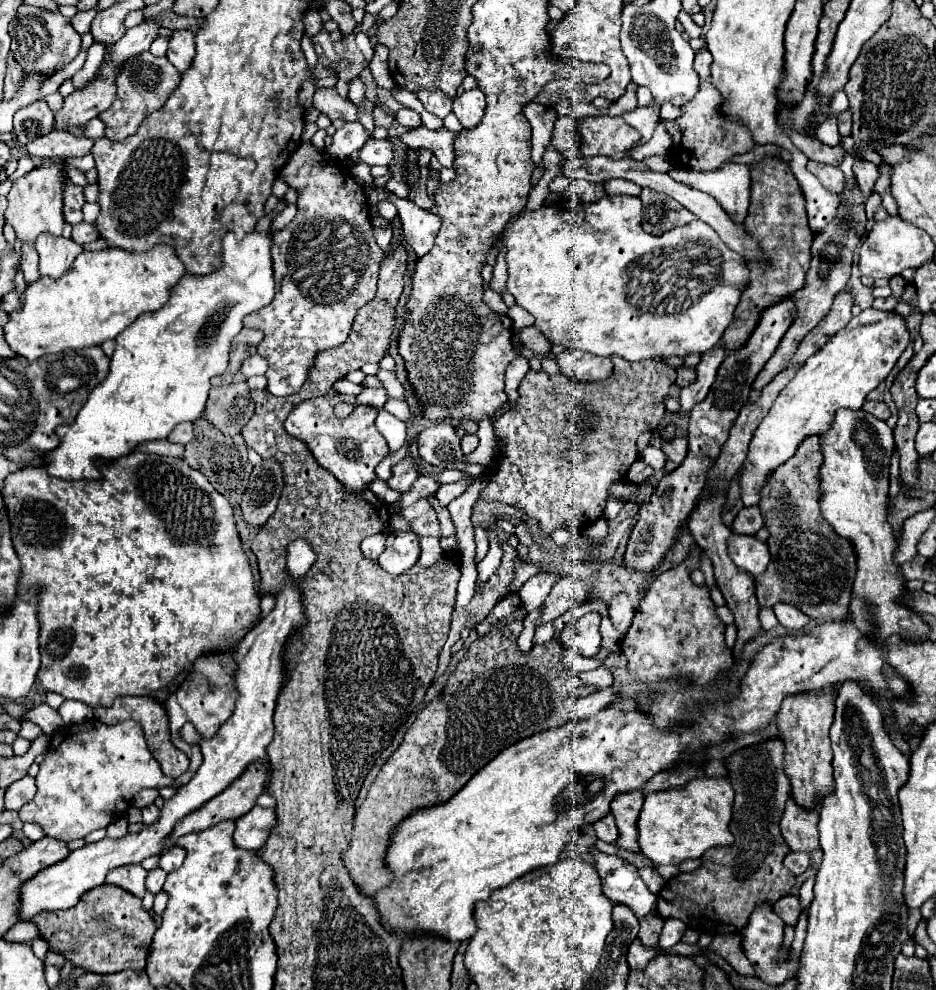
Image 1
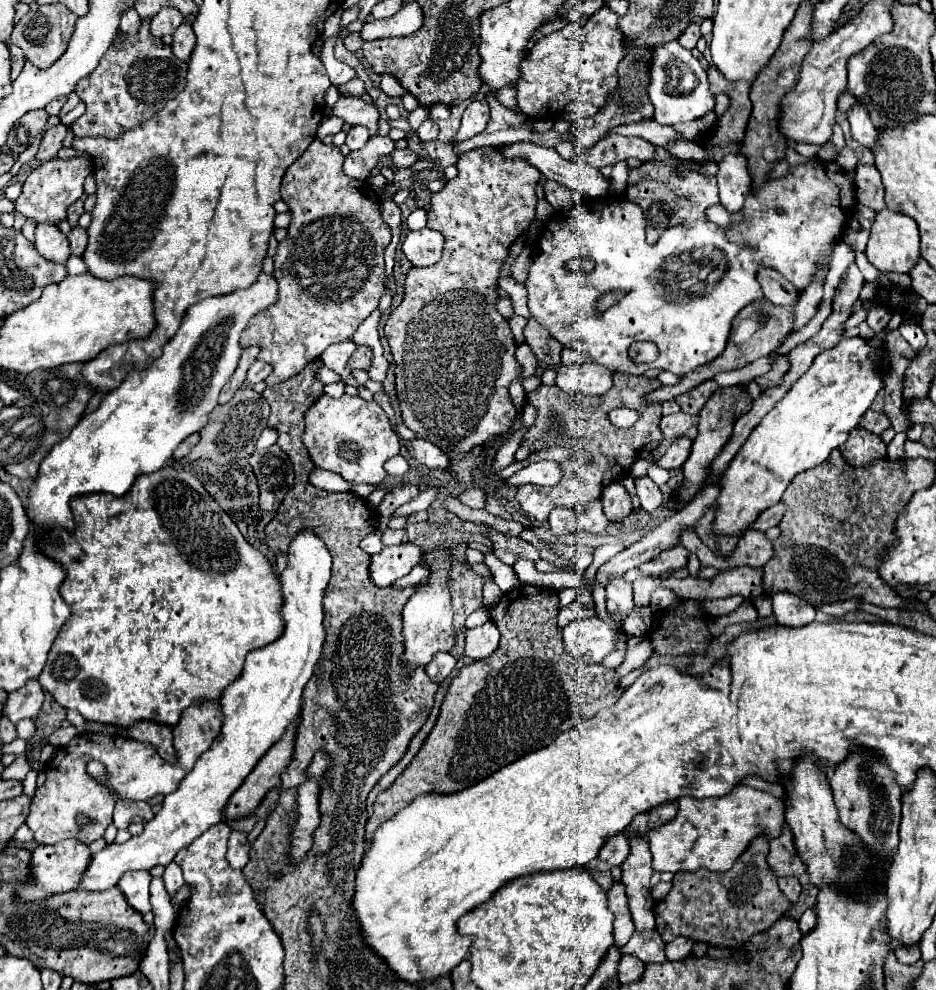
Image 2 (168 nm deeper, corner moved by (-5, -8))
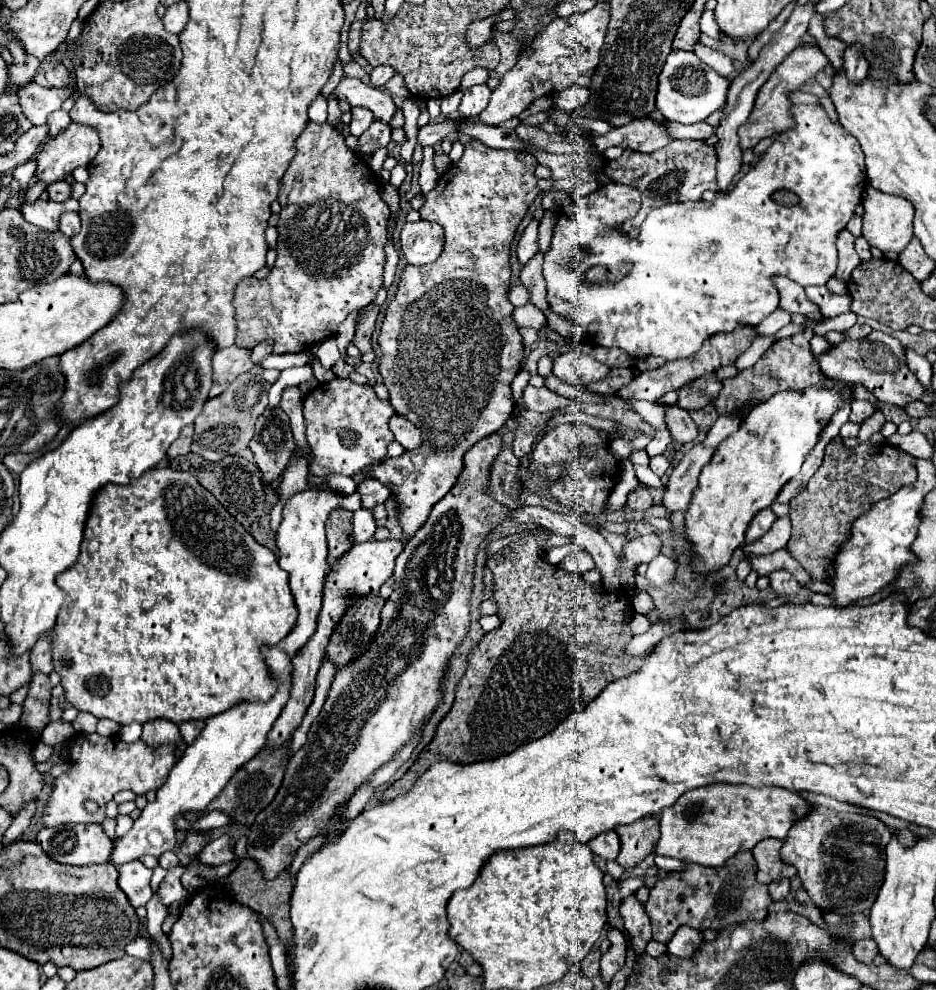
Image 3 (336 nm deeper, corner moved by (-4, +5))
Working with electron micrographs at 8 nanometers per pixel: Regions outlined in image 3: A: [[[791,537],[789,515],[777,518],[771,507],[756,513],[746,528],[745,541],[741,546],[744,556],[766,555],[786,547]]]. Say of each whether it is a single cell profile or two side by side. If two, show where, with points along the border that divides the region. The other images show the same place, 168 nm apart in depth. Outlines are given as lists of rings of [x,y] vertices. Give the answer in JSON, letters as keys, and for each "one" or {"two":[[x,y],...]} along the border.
{"A":{"two":[[777,518],[764,534],[750,544],[743,545]]}}

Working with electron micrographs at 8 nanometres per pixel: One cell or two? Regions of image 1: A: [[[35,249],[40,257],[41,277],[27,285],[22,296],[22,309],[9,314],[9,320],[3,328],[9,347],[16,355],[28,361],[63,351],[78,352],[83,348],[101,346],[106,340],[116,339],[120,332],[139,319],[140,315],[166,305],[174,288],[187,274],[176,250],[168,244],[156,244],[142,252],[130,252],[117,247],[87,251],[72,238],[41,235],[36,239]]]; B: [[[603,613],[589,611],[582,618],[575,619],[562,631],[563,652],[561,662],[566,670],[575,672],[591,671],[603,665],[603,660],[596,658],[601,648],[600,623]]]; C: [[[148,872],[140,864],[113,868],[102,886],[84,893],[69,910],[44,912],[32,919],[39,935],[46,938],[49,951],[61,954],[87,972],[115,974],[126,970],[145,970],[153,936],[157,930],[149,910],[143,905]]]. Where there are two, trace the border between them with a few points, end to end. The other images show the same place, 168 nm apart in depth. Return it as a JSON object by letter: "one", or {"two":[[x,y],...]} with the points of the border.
{"A":{"two":[[83,249],[58,279],[53,279],[47,275],[41,276]]},"B":{"two":[[563,645],[565,644],[579,654],[595,657]]},"C":{"two":[[105,883],[122,887],[141,898]]}}

